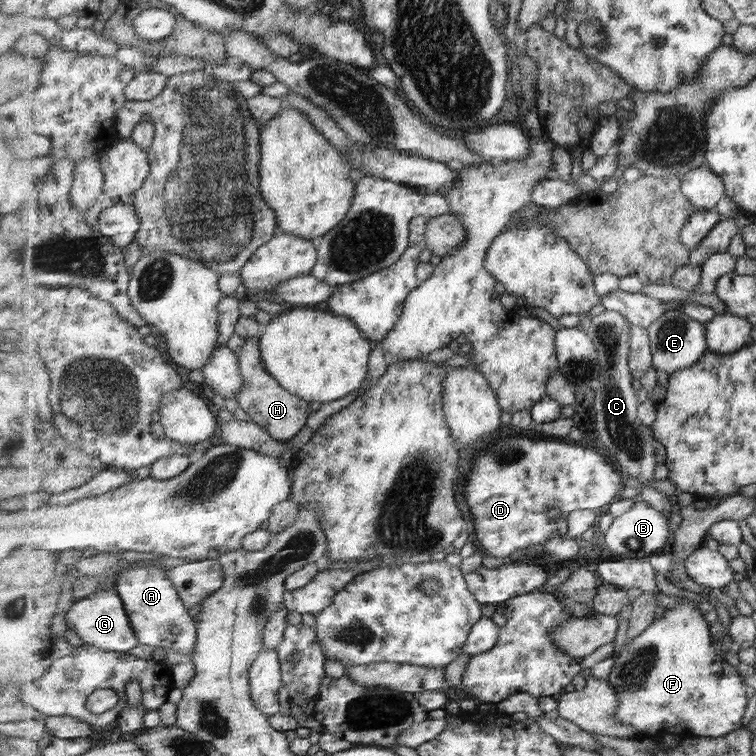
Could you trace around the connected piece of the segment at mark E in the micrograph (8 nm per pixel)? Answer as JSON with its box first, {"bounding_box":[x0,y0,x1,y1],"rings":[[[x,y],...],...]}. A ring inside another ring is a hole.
{"bounding_box":[648,308,709,376],"rings":[[[677,308],[663,313],[648,328],[648,333],[653,349],[653,364],[658,372],[663,371],[669,376],[684,368],[693,366],[709,351],[706,323],[693,319],[693,317]]]}

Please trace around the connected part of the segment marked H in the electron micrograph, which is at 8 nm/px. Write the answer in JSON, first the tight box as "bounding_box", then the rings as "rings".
{"bounding_box":[237,336,311,444],"rings":[[[250,336],[246,338],[240,347],[239,366],[245,375],[243,389],[237,393],[238,406],[249,414],[249,418],[263,426],[272,437],[287,444],[288,440],[296,438],[301,429],[307,428],[308,419],[311,417],[311,401],[289,392],[279,381],[265,369],[265,363],[261,359],[260,337]]]}

